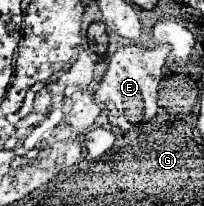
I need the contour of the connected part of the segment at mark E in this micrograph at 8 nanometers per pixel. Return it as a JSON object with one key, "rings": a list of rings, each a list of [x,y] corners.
{"rings":[[[132,44],[108,56],[108,70],[104,74],[104,80],[98,84],[98,90],[94,96],[106,106],[108,122],[120,132],[128,134],[130,130],[134,130],[134,126],[150,122],[156,116],[158,86],[162,80],[162,68],[164,68],[168,52],[170,52],[168,46],[144,50]]]}

